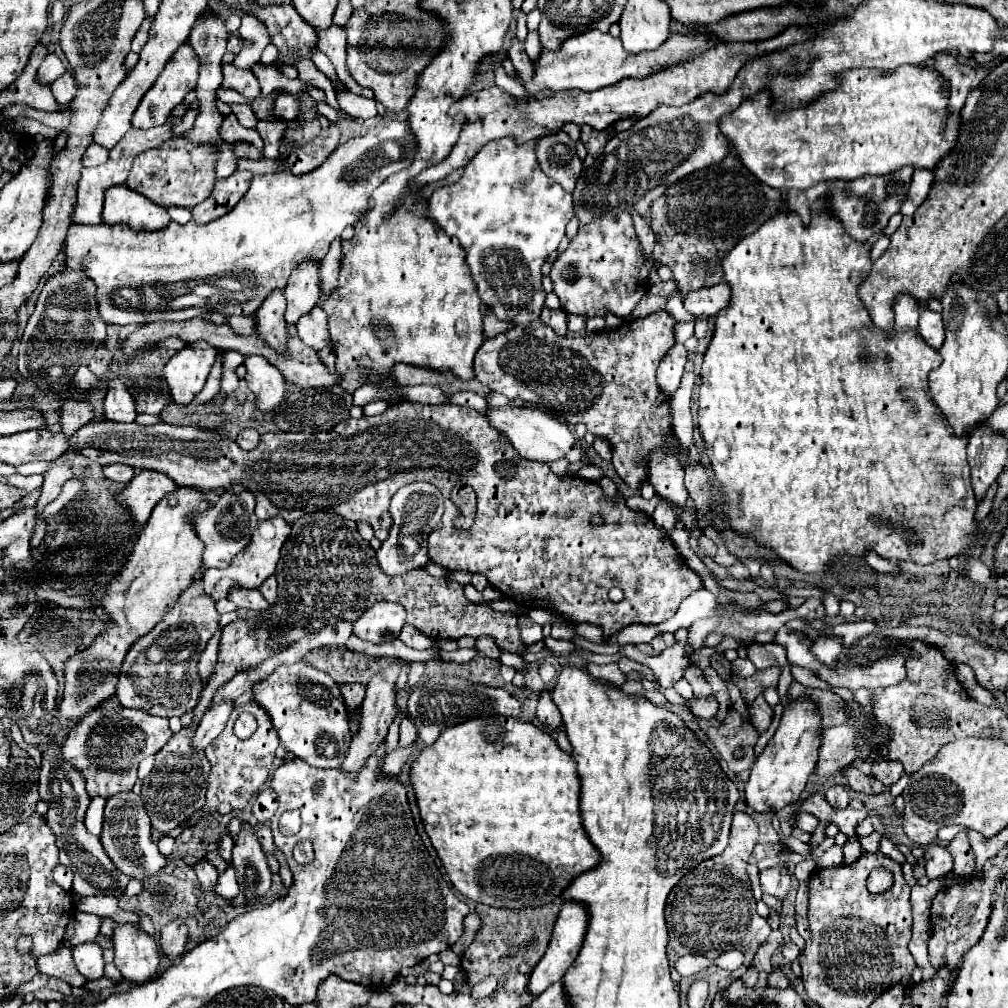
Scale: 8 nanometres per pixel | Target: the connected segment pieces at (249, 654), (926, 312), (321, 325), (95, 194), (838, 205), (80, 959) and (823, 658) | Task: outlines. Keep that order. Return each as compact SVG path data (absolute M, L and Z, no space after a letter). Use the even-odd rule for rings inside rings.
M314 513L302 515L292 523L292 531L306 531L306 545L284 547L280 565L276 569L276 577L272 575L264 581L258 591L272 603L268 613L272 613L272 623L252 623L248 619L236 619L234 623L222 629L218 665L214 669L214 677L204 689L196 709L194 721L200 721L210 699L218 685L232 679L238 671L244 671L252 665L262 663L268 657L278 655L290 643L296 643L300 637L320 631L328 623L350 621L354 623L366 609L370 609L378 601L394 601L404 605L408 611L408 623L412 623L422 633L432 639L460 639L464 635L480 637L490 635L496 639L498 647L510 653L522 653L526 647L520 639L516 627L514 613L500 613L486 605L470 603L464 597L464 585L454 579L436 579L424 567L410 569L404 575L390 577L386 575L378 561L376 551L364 541L356 529L354 521L338 517L336 513ZM278 585L278 599L276 599Z
M922 309L918 331L922 333L922 339L930 347L934 347L934 349L942 347L942 343L944 343L944 323L942 323L940 313L934 313L930 309Z
M314 307L310 313L306 313L298 325L296 325L296 331L298 331L298 337L310 345L312 349L320 351L324 347L330 345L330 335L328 335L328 327L326 327L326 313L320 309L320 307Z
M170 125L168 131L162 131L162 129L158 129L158 131L156 129L152 129L152 131L142 131L142 129L128 131L120 139L120 143L110 149L110 159L104 165L90 167L90 169L82 171L82 177L78 181L78 201L76 201L76 207L74 207L72 221L74 223L100 223L102 221L102 203L104 203L106 189L126 181L126 177L130 173L130 167L132 167L132 161L138 153L142 153L146 149L152 149L152 147L160 147L170 137L172 137L172 125Z
M902 167L886 177L858 177L854 181L826 181L818 183L816 187L804 189L804 191L788 191L788 207L790 211L802 215L802 221L810 221L810 203L822 193L830 193L830 209L834 215L838 215L846 223L846 231L854 235L854 239L868 241L872 235L882 231L888 223L888 219L900 211L902 199L906 199L910 179L912 179L912 167Z
M82 943L72 949L76 969L90 981L104 977L104 957L98 943Z
M826 637L824 641L814 641L810 651L814 653L814 657L826 665L828 669L836 667L838 665L838 657L840 653L844 651L844 645L842 645L842 637Z

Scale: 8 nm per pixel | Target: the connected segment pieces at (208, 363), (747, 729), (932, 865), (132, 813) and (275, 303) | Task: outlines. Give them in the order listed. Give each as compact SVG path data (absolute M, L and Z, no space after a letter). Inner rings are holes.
M196 341L178 351L164 367L164 379L176 403L190 405L202 391L218 351L206 341Z
M730 709L724 723L718 723L716 719L698 719L700 727L708 733L710 741L718 747L720 755L728 763L730 771L742 773L752 767L754 763L754 743L758 739L756 729L750 723L744 723L740 713ZM742 751L744 757L736 757L734 753Z
M928 843L924 847L924 859L926 859L926 875L930 879L938 879L952 871L952 855L940 843Z
M122 791L106 801L104 829L100 841L114 865L132 879L144 881L146 877L158 873L166 865L166 857L160 855L158 847L150 839L150 817L144 809L144 803L134 791Z
M274 289L270 297L254 313L256 337L266 341L274 351L284 353L288 341L288 325L284 321L284 289Z

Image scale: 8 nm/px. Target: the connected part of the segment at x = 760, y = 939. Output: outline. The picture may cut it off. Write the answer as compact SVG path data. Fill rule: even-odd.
M736 811L734 813L734 821L732 821L732 829L730 829L730 843L728 843L726 851L722 855L716 855L714 859L706 859L704 863L694 867L688 875L684 875L674 885L674 889L670 891L668 901L666 901L666 927L668 927L668 937L670 937L666 953L668 953L668 961L672 963L672 971L674 971L676 959L680 959L686 953L696 953L696 955L704 955L708 959L716 959L718 955L722 955L728 949L740 949L744 953L744 957L746 957L744 965L738 971L728 973L728 977L714 977L714 979L706 977L706 981L710 983L710 997L714 997L720 989L726 989L736 977L740 977L750 967L758 947L766 941L766 937L772 931L768 921L758 915L756 899L754 899L754 895L750 891L752 887L748 885L750 881L748 881L746 865L748 865L748 857L750 857L756 841L758 841L758 825L754 823L754 819L748 813Z

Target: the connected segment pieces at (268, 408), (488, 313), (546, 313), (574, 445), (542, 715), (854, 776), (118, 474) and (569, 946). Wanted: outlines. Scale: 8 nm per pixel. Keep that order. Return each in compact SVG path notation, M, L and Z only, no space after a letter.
M250 355L244 359L246 385L256 395L258 411L274 413L286 397L286 381L280 371L270 365L262 355Z
M484 307L484 337L486 339L500 335L500 333L506 333L508 327L510 327L508 321L500 321L490 307Z
M544 307L542 313L540 313L540 321L546 323L548 327L552 327L558 335L566 335L568 333L568 329L566 329L566 311L564 309L554 311L554 309Z
M502 405L502 407L488 407L484 417L488 419L488 423L500 431L502 435L506 435L512 443L512 447L526 459L530 461L556 461L556 459L568 459L570 463L582 459L586 455L586 451L582 449L582 445L574 439L574 435L570 435L570 429L566 423L560 423L558 419L538 411L538 409L528 409L528 407L514 407L514 405Z
M548 689L540 691L536 717L538 717L540 721L548 723L552 729L556 729L556 727L560 727L560 725L562 725L562 719L560 719L560 711L558 711L558 707L554 705L554 701L552 701L552 697L550 697L550 691L548 691Z
M848 765L842 769L842 775L848 781L848 787L854 791L862 791L862 793L880 793L884 789L884 785L872 775L872 773L864 773L860 769L856 769L854 765Z
M121 463L105 466L102 471L106 475L106 479L116 481L116 483L128 483L134 477L134 469Z
M574 899L564 901L560 915L558 915L558 921L554 925L554 933L552 933L552 939L548 943L548 949L530 975L528 991L532 991L532 995L540 995L542 991L548 989L548 985L560 981L564 977L564 973L568 971L568 967L574 963L574 957L578 957L578 951L582 949L582 941L586 937L586 927L588 927L588 913L586 911L588 911L586 903L580 903Z

